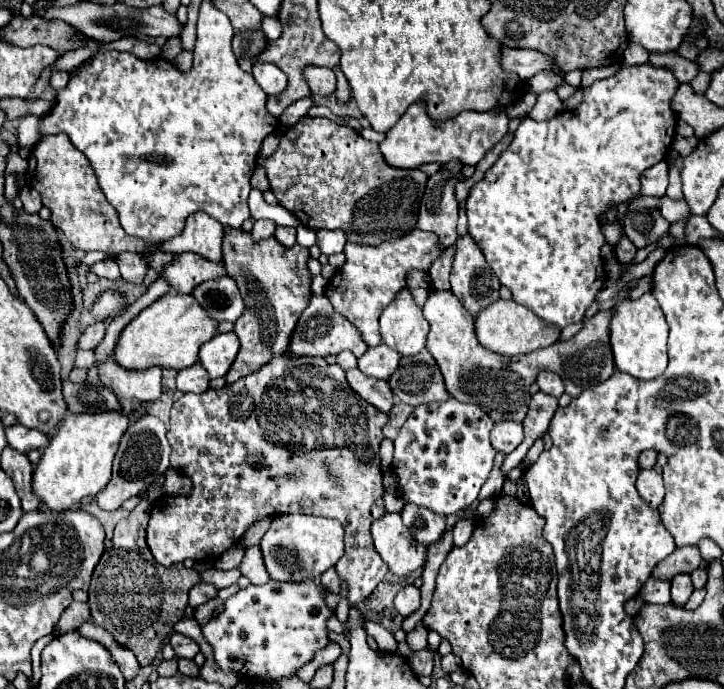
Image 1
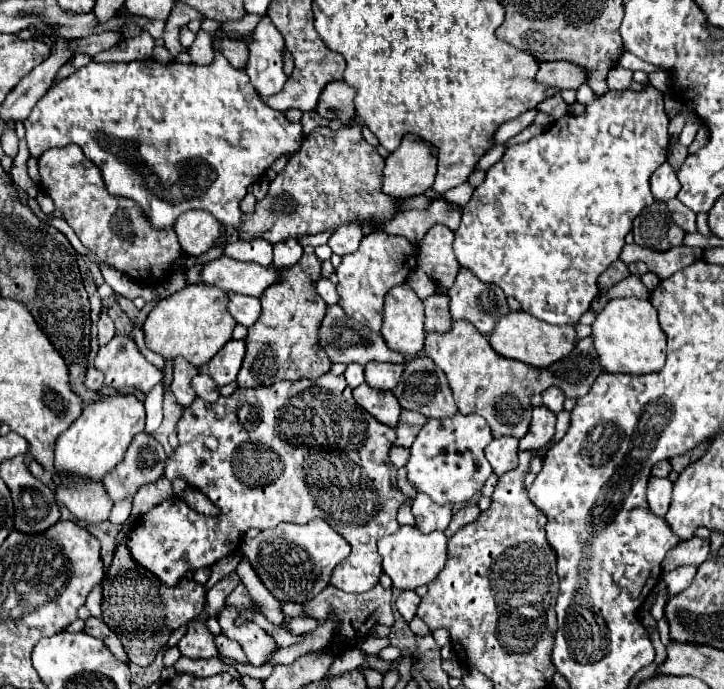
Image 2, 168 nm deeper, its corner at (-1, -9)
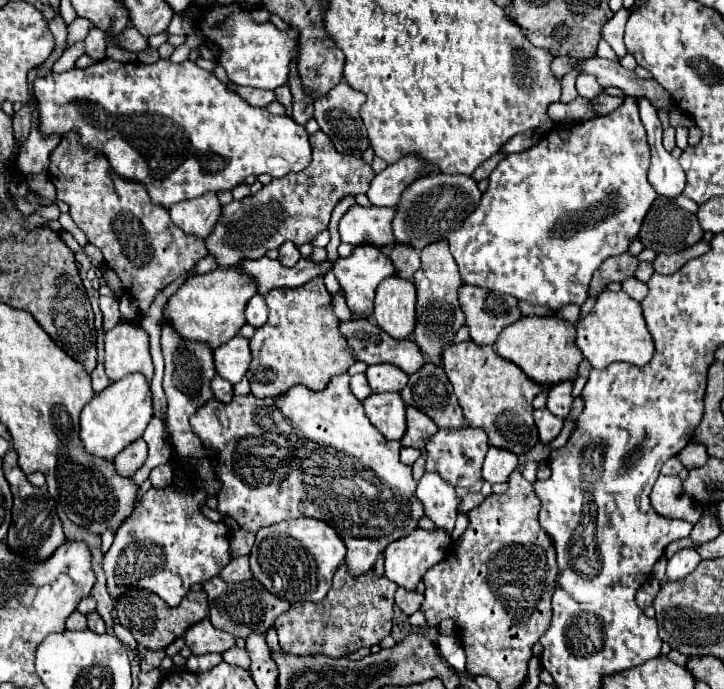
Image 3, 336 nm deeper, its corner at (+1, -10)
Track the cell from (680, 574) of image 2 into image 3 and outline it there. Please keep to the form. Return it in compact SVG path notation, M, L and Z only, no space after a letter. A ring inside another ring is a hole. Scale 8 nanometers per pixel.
M682 548L678 550L670 560L668 560L668 568L666 568L666 578L668 580L680 580L684 576L688 576L700 562L702 558L698 556L698 552L694 548Z

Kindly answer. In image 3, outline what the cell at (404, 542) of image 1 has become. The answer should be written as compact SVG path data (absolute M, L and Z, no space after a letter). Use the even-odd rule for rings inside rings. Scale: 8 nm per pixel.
M416 528L412 534L398 538L386 546L386 576L396 582L398 586L404 586L406 590L416 590L422 576L436 564L446 558L446 550L452 544L452 538L444 530L422 530Z

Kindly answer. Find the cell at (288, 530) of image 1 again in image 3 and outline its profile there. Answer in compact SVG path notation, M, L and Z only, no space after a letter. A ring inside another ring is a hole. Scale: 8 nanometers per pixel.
M296 518L262 528L250 550L250 568L268 592L288 602L320 602L330 586L336 568L346 556L344 540L326 522L316 518Z

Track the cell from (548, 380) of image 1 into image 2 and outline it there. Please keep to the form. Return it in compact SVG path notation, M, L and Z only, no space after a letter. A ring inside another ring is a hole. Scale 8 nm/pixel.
M550 387L550 389L546 389L544 393L542 393L542 397L544 397L544 405L550 409L550 411L554 411L554 413L560 413L562 411L562 403L564 403L564 393L558 389L558 387Z

